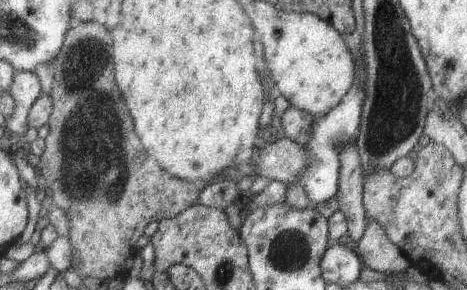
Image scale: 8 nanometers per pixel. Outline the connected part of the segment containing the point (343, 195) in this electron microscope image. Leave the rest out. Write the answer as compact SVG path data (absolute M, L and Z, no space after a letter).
M355 141L341 145L337 159L338 210L345 216L348 239L358 241L366 226L366 215L362 204L362 169Z

